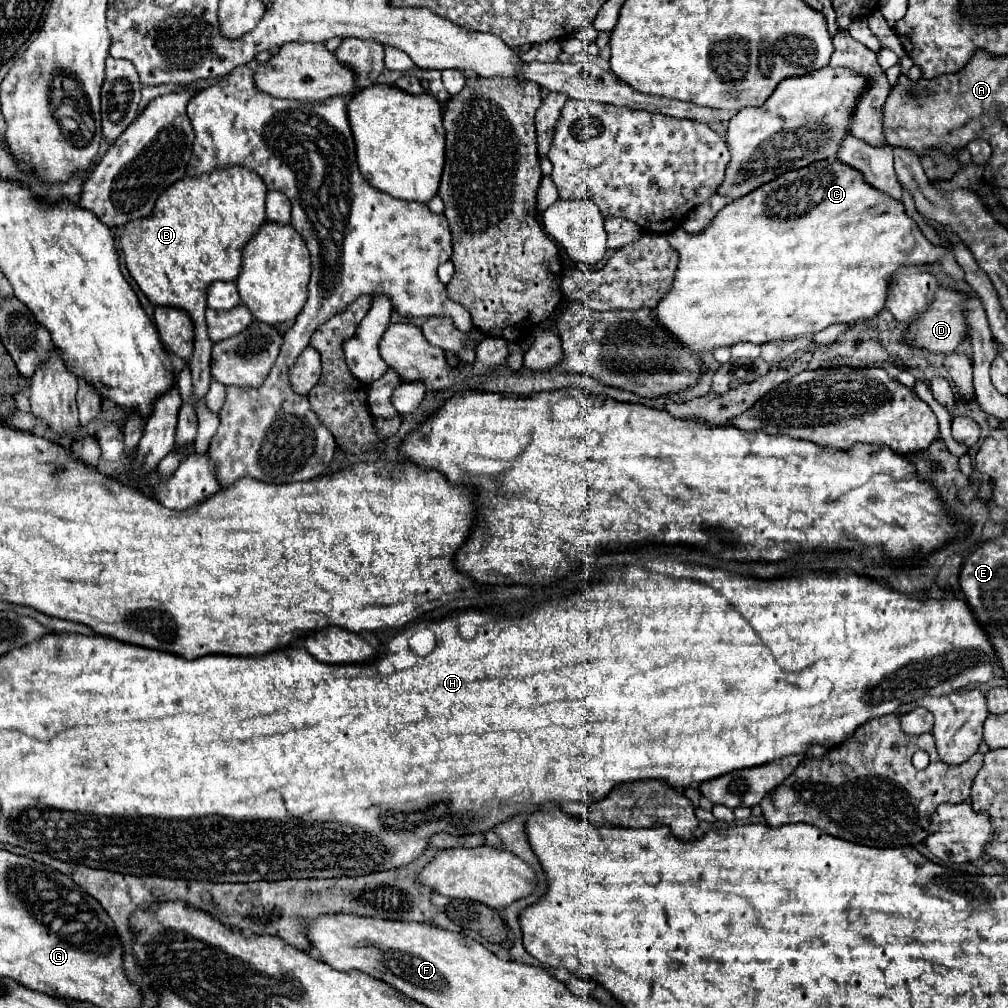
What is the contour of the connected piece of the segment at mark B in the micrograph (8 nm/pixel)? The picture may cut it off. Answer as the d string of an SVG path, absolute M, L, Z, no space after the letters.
M245 166L217 168L217 170L205 172L201 176L181 178L175 184L171 184L157 198L151 216L127 222L123 226L123 234L119 236L125 266L131 274L131 278L141 288L141 292L149 298L149 302L155 306L183 308L185 312L189 312L189 316L195 324L195 350L189 360L191 376L193 376L193 398L189 402L185 402L179 410L175 448L195 440L195 434L197 434L195 402L207 394L209 380L211 380L209 364L211 364L213 342L207 336L207 324L205 324L205 308L207 308L205 288L215 280L235 280L237 278L239 268L241 268L241 250L247 244L247 240L257 232L259 224L265 222L265 194L267 194L267 188L265 188L263 180L255 172L249 172L249 168L245 168Z

